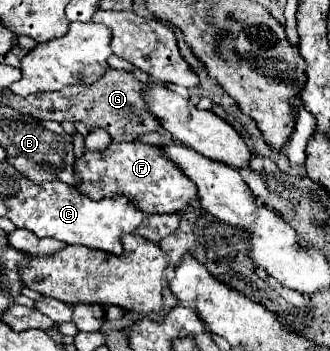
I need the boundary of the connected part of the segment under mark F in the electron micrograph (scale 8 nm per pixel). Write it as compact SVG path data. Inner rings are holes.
M111 142L105 150L85 150L81 158L75 160L75 176L79 178L79 186L75 188L85 194L91 200L111 198L111 196L125 196L131 200L133 206L137 206L143 214L175 214L183 210L191 200L197 198L195 184L167 158L161 156L161 150L157 146L149 146L143 142Z

